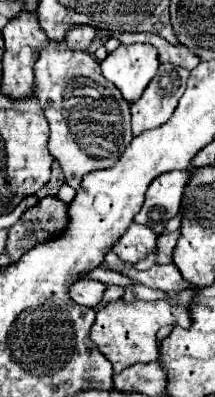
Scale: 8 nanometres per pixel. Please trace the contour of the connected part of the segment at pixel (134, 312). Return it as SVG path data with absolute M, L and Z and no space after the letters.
M188 287L174 297L158 299L158 301L132 301L132 303L126 303L122 299L112 301L102 311L96 313L90 339L110 359L114 373L120 373L122 369L134 363L156 361L160 357L160 351L156 347L156 331L164 325L178 325L188 329L192 323L190 305L194 301L194 295L196 295L196 289Z

